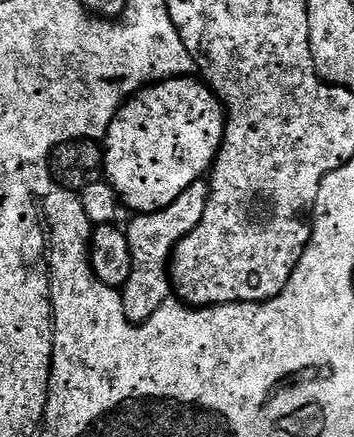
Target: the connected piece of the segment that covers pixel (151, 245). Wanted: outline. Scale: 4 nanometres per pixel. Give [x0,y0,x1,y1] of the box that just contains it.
[121,178,209,324]

